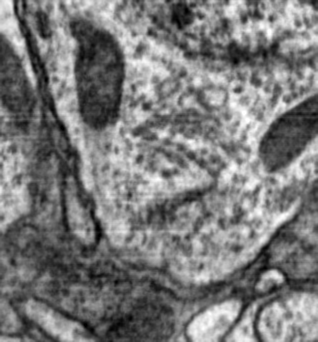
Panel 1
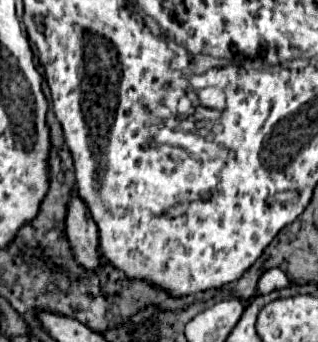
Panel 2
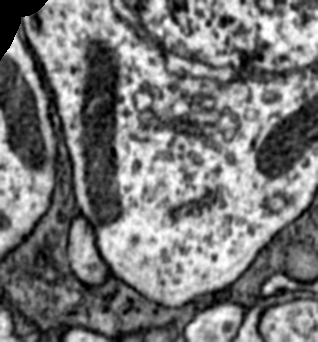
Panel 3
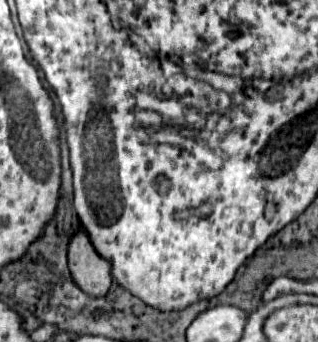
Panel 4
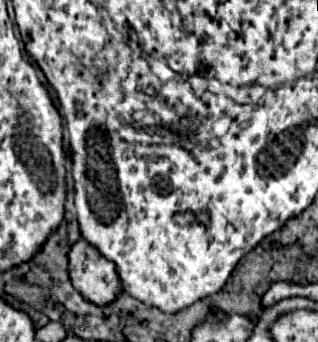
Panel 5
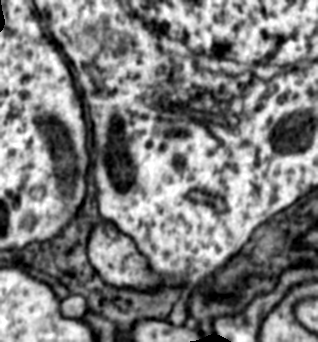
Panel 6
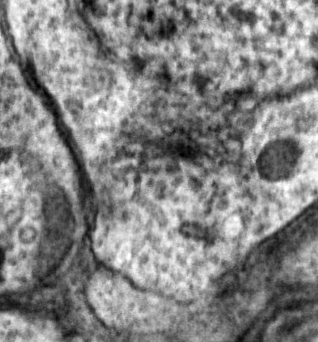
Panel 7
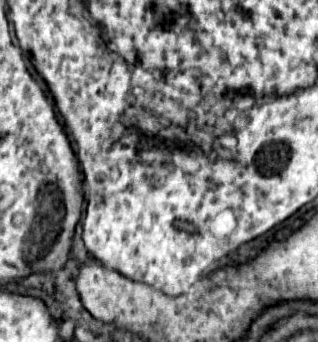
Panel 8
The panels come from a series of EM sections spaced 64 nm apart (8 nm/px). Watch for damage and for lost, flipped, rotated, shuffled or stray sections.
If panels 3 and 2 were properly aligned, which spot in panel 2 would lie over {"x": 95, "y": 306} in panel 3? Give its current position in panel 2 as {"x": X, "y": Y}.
{"x": 95, "y": 306}

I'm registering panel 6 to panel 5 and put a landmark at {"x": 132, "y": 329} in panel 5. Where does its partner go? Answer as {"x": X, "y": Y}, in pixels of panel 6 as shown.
{"x": 148, "y": 303}

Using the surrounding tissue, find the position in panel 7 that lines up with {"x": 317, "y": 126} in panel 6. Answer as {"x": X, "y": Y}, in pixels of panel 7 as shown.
{"x": 304, "y": 150}

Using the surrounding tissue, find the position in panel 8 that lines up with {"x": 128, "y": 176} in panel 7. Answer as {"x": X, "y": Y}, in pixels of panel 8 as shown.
{"x": 122, "y": 167}

